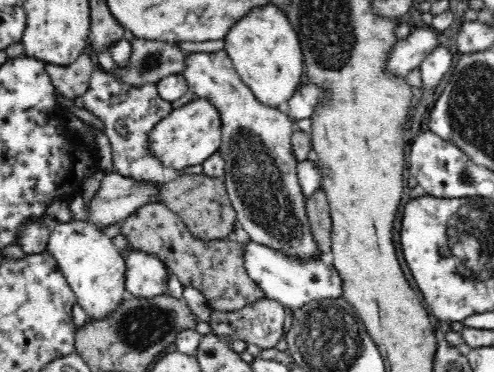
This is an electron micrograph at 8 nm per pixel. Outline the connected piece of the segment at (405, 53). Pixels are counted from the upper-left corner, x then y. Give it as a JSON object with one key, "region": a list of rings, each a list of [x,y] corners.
{"region":[[[432,27],[417,28],[410,32],[393,45],[386,60],[386,70],[393,77],[405,80],[431,51],[440,47],[438,36]]]}

